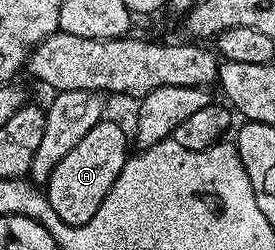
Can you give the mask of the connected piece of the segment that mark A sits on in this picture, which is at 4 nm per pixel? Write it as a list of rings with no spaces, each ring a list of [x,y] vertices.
[[[104,119],[99,121],[92,130],[57,164],[53,174],[45,185],[47,200],[56,211],[63,224],[85,225],[100,209],[105,194],[120,176],[124,163],[127,161],[129,136],[115,122]]]

